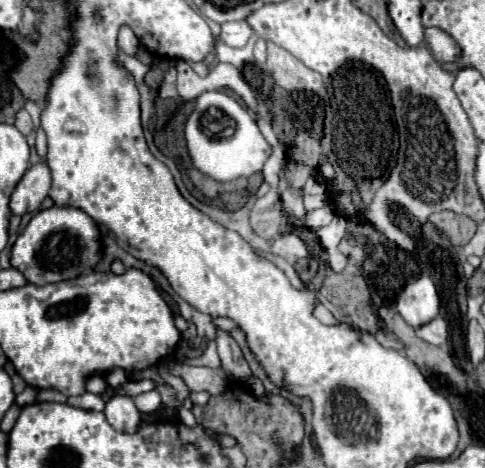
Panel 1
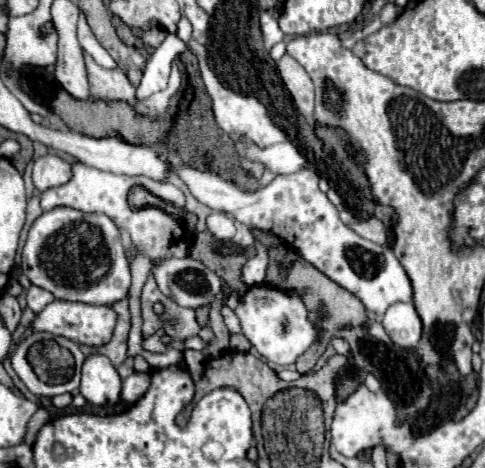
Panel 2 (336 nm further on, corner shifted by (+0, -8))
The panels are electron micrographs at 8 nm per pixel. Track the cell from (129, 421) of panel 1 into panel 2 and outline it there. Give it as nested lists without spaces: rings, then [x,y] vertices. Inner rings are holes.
[[[104,354],[86,356],[82,366],[80,392],[88,402],[96,406],[116,404],[120,400],[120,388],[122,380]]]

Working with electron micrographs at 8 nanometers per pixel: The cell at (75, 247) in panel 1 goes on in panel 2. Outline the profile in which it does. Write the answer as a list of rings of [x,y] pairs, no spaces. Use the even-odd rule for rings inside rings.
[[[64,206],[44,212],[28,232],[20,266],[34,286],[52,292],[58,300],[112,306],[126,298],[130,288],[130,266],[120,232],[106,214],[84,214]]]

